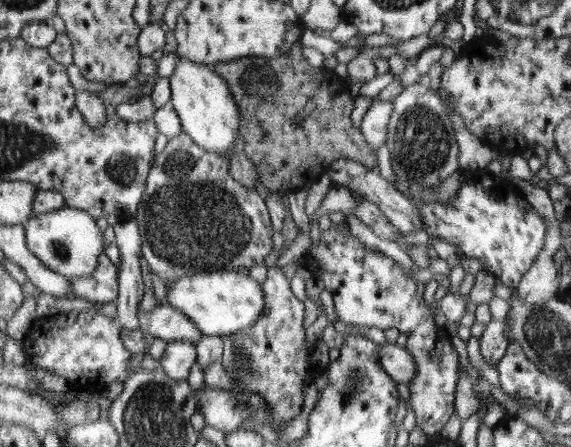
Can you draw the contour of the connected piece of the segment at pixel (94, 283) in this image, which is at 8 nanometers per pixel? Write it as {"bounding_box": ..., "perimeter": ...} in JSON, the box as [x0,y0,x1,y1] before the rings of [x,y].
{"bounding_box":[70,252,118,302],"perimeter":[[[104,252],[100,254],[97,268],[87,276],[70,279],[70,293],[89,302],[114,302],[118,297],[118,272],[115,264]]]}

